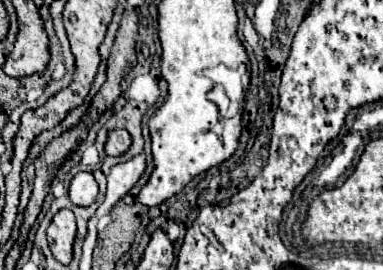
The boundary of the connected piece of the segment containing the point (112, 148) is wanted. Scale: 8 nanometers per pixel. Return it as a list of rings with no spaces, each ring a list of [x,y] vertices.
[[[114,129],[112,133],[108,133],[106,139],[106,155],[122,155],[128,147],[130,147],[130,133],[126,129]]]

